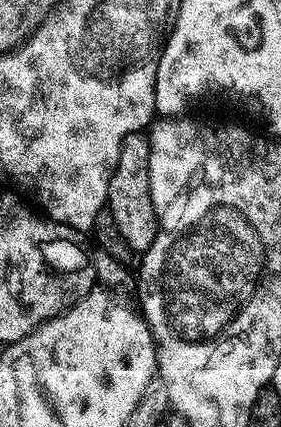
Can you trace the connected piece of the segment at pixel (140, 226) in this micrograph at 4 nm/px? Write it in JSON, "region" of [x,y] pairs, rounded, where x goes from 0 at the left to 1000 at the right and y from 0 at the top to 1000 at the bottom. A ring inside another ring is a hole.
{"region":[[[470,309],[438,323],[423,379],[388,419],[381,494],[409,511],[409,529],[423,529],[423,548],[438,548],[463,593],[509,595],[552,567],[562,532],[530,433],[530,330],[502,309]]]}

